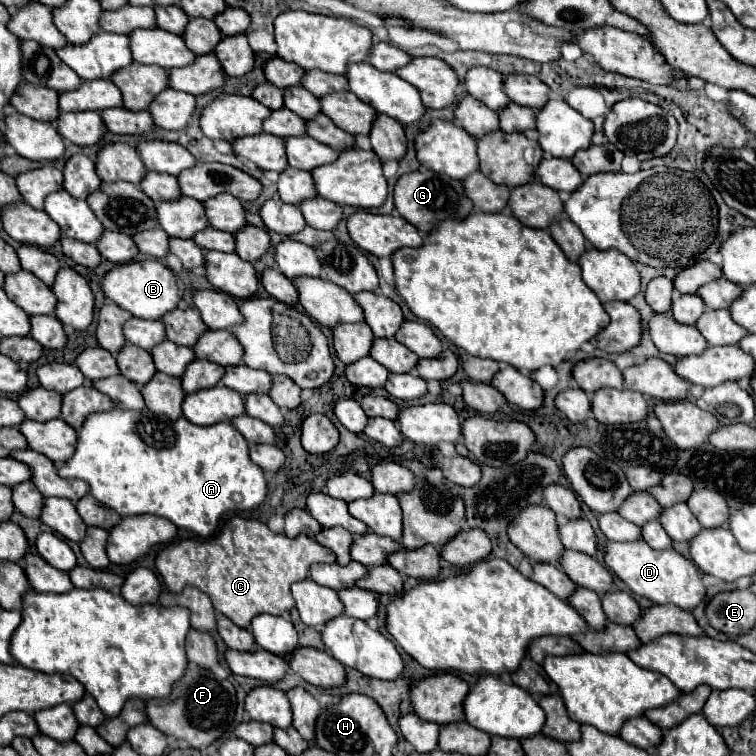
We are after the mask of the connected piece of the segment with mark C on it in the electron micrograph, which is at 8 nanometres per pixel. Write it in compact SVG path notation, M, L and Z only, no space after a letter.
M231 516L223 528L219 530L217 536L207 538L207 540L179 540L179 542L171 542L167 548L157 552L155 558L155 568L161 574L165 586L171 592L181 592L187 584L197 586L201 592L205 592L211 602L213 608L221 614L225 614L233 624L237 624L239 628L247 628L251 618L257 614L275 614L275 616L283 616L293 608L293 596L291 596L291 584L305 580L309 566L315 562L333 562L333 552L325 546L321 546L319 542L313 542L313 538L299 534L295 538L287 538L285 534L275 534L271 532L263 522L259 520L249 520L249 518L241 518L241 516Z

